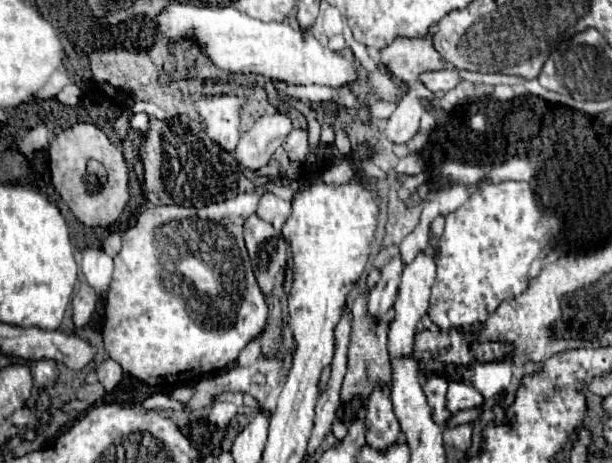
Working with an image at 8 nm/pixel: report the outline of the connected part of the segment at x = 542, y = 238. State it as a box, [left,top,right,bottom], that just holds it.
[429,181,559,333]

